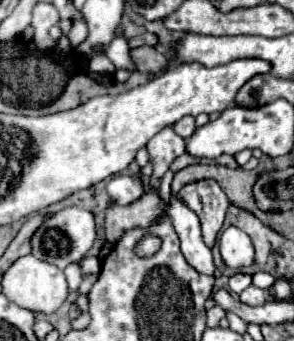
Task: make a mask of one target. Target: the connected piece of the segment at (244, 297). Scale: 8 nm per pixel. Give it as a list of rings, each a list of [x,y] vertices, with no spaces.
[[[250,285],[248,289],[244,289],[244,291],[240,293],[240,301],[246,303],[246,305],[262,305],[262,303],[266,301],[266,291]]]

